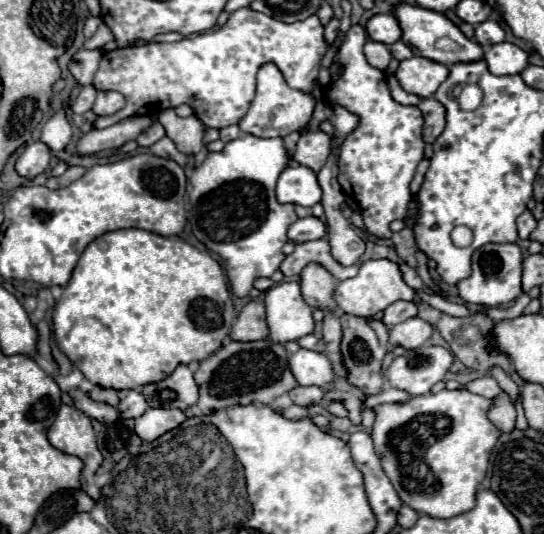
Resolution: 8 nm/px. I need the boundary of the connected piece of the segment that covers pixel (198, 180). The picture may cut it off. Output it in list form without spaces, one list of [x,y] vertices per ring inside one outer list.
[[[242,135],[240,139],[226,143],[220,153],[208,153],[206,161],[196,167],[194,175],[190,177],[192,189],[188,197],[194,217],[192,231],[200,243],[204,243],[210,251],[218,253],[226,263],[228,281],[236,297],[246,297],[252,289],[254,279],[272,277],[272,273],[280,267],[284,259],[282,245],[288,241],[286,231],[298,219],[294,213],[294,205],[280,205],[274,193],[278,175],[282,173],[286,163],[288,155],[282,139],[258,139],[254,135]]]

